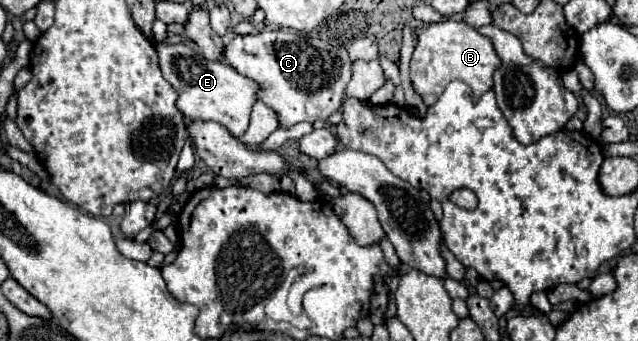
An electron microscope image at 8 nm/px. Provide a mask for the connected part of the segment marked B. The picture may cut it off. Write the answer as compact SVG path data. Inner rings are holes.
M451 18L429 24L417 38L417 46L411 58L411 82L415 92L423 98L427 106L435 104L439 94L451 80L463 80L473 88L475 98L481 98L493 86L493 72L499 68L501 60L489 38L479 34L473 26L465 22L455 22Z

